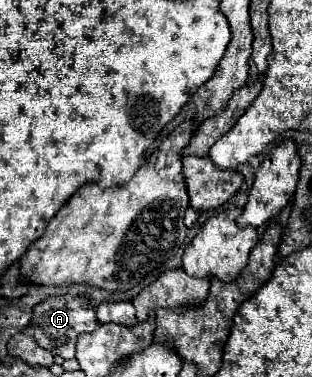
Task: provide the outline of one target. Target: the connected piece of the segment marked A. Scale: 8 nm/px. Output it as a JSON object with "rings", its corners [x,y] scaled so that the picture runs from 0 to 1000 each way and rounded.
{"rings":[[[160,788],[141,804],[128,804],[122,814],[109,814],[109,846],[103,846],[103,867],[109,867],[109,899],[115,910],[160,931],[173,947],[199,947],[199,952],[237,952],[237,915],[256,883],[295,883],[314,873],[314,851],[308,851],[308,825],[282,809],[276,793],[250,793],[250,788]]]}

